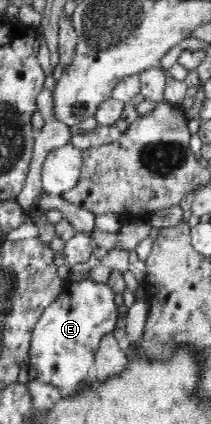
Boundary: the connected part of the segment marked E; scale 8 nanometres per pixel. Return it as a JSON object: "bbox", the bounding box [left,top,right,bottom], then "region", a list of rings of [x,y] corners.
{"bbox":[26,279,121,392],"region":[[[90,279],[65,285],[63,292],[45,308],[31,332],[26,363],[35,373],[34,380],[50,384],[63,392],[75,388],[92,374],[101,339],[113,333],[121,315],[114,295],[108,284]]]}

